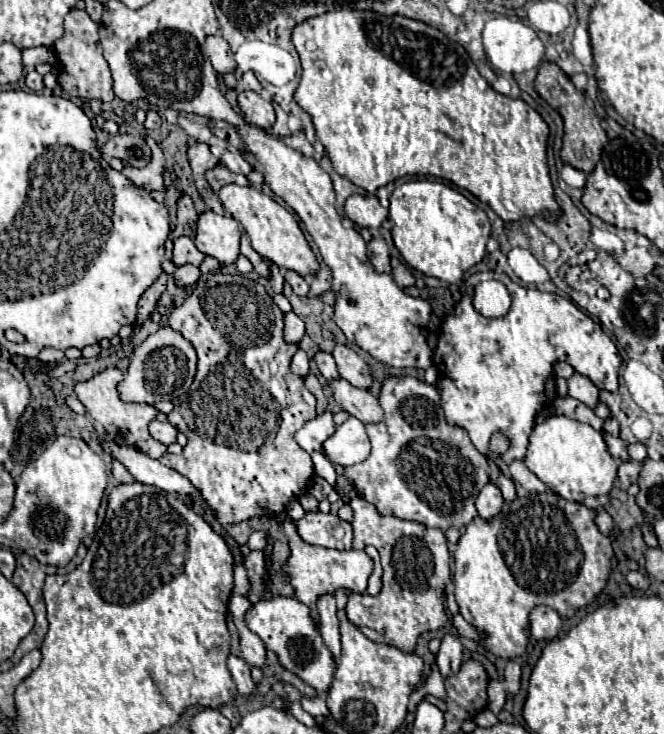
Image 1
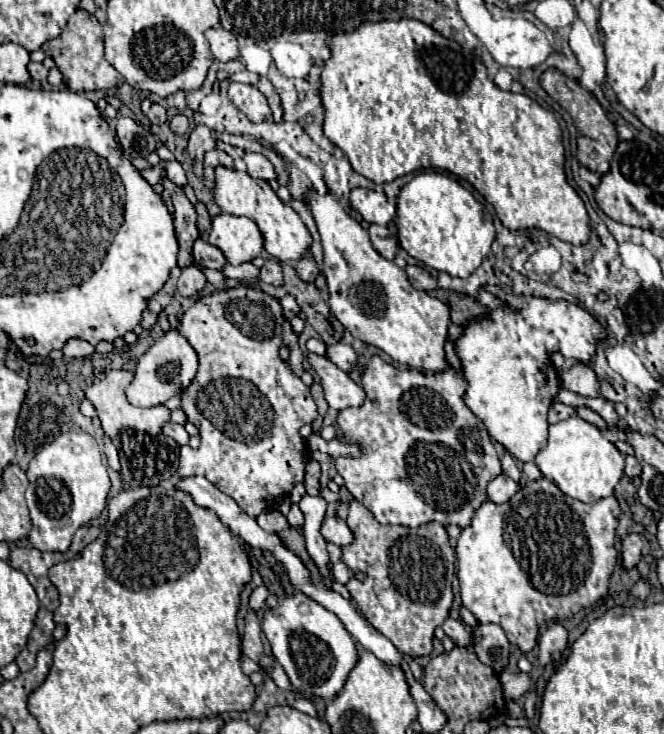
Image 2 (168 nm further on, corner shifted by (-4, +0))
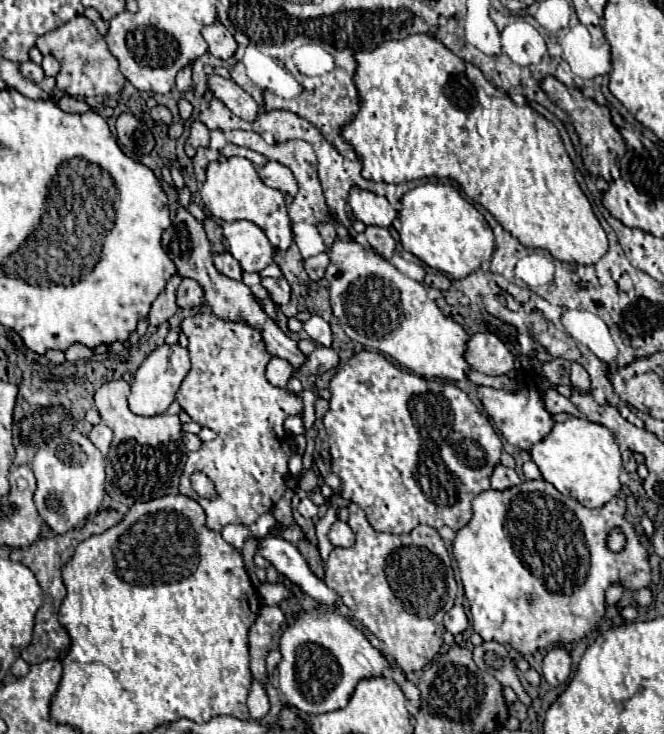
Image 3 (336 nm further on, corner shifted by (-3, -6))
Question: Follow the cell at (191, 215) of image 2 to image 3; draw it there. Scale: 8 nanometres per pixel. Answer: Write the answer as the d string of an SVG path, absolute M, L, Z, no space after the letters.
M180 206L178 212L176 212L176 218L172 222L172 226L164 232L164 238L162 238L162 246L164 250L168 252L168 256L172 258L172 262L176 264L176 270L182 278L192 278L196 280L204 294L206 294L206 302L208 306L212 308L212 312L224 320L246 320L248 324L256 326L262 330L264 334L264 344L268 348L268 352L272 356L278 356L278 358L284 358L288 360L294 368L300 368L306 364L306 356L300 352L298 344L288 338L278 326L276 322L272 322L264 310L260 308L260 304L252 298L252 292L248 286L244 286L242 282L238 280L230 280L230 278L224 278L222 274L216 272L216 268L212 266L212 250L210 250L210 242L206 238L206 232L202 228L202 224L184 208Z

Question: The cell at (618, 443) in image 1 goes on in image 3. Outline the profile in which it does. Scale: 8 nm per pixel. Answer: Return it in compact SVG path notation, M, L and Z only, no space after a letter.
M548 388L544 392L544 404L546 404L546 410L550 414L558 414L558 412L566 412L570 416L576 416L576 418L584 418L584 414L568 400L564 398L562 394L558 394L554 388Z

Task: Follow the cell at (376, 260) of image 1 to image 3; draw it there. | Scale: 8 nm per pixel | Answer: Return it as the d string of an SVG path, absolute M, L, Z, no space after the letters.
M368 226L366 232L364 232L368 244L380 254L384 256L386 260L392 258L394 254L394 248L396 248L396 242L392 238L392 234L388 232L388 228L378 228L378 226Z

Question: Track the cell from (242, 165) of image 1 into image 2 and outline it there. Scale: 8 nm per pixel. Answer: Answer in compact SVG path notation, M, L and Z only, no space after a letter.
M245 152L243 156L245 164L247 164L247 172L253 178L263 178L263 180L275 180L275 168L273 164L263 156L263 154L255 154L255 152Z

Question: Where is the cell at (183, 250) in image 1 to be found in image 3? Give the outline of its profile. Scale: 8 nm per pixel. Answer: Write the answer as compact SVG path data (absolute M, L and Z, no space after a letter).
M228 252L214 254L214 256L212 256L212 262L214 262L214 268L216 268L220 274L224 274L224 276L228 276L228 278L232 278L232 280L240 280L240 278L242 278L242 270L240 270L238 262L232 258L232 254L228 254Z

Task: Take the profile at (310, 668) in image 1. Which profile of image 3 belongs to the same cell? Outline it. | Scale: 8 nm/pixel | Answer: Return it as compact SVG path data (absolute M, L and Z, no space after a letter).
M302 610L296 616L294 624L290 624L282 632L278 650L282 654L282 662L278 664L280 690L286 696L286 700L304 714L324 714L324 712L344 708L358 680L368 676L380 676L388 668L388 660L380 656L380 652L364 638L364 634L360 634L342 614L334 610L320 610L320 612Z

